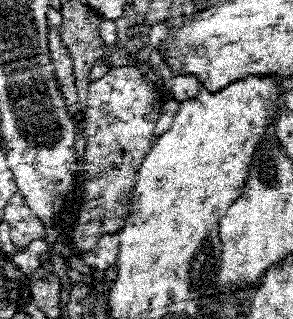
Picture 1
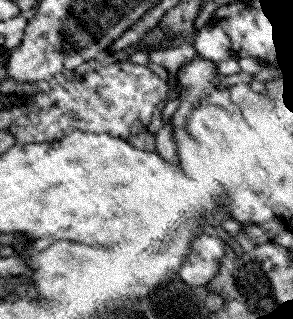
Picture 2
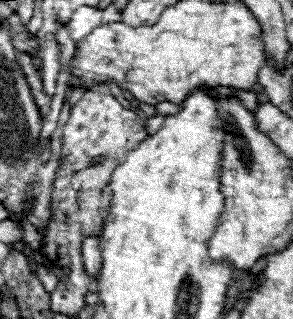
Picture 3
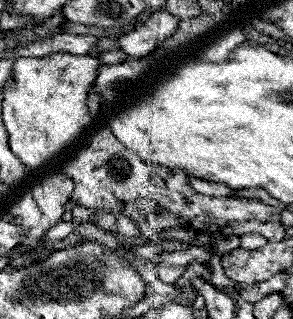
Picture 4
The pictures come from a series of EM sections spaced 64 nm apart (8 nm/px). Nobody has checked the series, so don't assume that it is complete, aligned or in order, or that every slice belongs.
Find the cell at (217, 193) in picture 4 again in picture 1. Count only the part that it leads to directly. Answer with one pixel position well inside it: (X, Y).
(104, 255)

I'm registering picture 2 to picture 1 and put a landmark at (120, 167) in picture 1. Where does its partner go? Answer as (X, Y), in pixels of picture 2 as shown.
(69, 118)

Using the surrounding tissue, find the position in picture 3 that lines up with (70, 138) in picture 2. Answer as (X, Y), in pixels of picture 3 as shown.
(117, 188)

